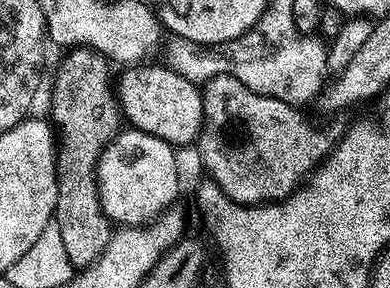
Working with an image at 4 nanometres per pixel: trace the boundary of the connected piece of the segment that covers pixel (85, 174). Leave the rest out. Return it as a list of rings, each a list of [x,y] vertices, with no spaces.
[[[74,47],[66,54],[53,80],[49,115],[56,138],[58,188],[53,222],[61,232],[70,262],[80,270],[103,254],[113,233],[113,224],[100,204],[97,165],[104,148],[120,133],[123,117],[106,57],[87,47]]]

